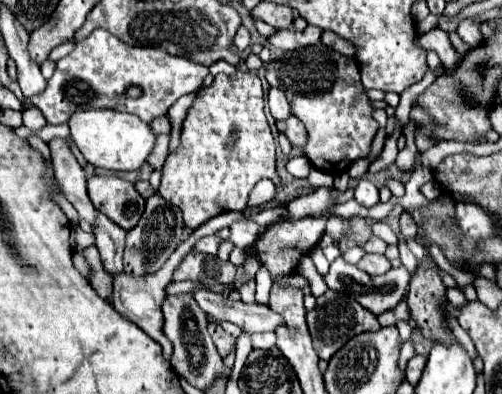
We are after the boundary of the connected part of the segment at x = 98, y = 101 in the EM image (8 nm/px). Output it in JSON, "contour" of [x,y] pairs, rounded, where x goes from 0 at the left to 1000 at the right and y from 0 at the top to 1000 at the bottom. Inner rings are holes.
{"contour":[[[191,74],[167,104],[155,104],[147,129],[116,155],[104,201],[96,206],[92,226],[76,236],[76,246],[52,246],[44,256],[44,282],[52,272],[72,272],[88,287],[92,307],[104,317],[131,312],[143,287],[175,282],[175,277],[227,277],[227,282],[255,282],[275,292],[283,307],[299,312],[303,302],[331,292],[335,277],[371,236],[386,236],[402,221],[402,206],[414,190],[414,170],[394,165],[371,145],[335,140],[331,124],[315,119],[263,119],[251,114],[243,99],[211,84],[211,74]]]}

